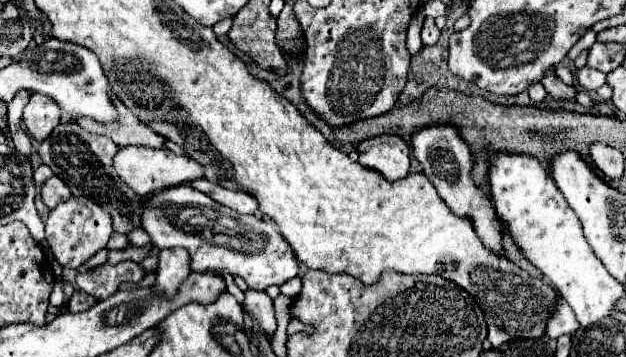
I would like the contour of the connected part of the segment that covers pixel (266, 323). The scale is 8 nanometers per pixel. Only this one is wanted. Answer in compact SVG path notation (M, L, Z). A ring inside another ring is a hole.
M247 288L247 290L245 290L243 308L245 308L253 318L257 318L259 326L263 328L263 332L267 332L267 334L273 334L273 332L275 332L277 324L275 324L275 314L273 314L273 300L271 300L265 292Z

